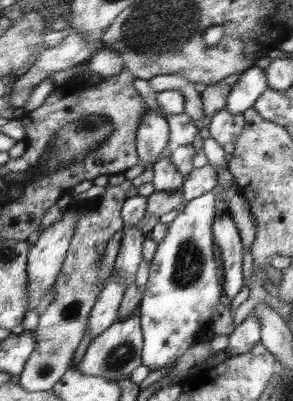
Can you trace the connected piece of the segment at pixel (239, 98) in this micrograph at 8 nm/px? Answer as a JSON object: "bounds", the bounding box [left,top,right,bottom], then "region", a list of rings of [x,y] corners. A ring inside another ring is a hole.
{"bounds":[225,66,268,114],"region":[[[256,66],[249,67],[240,73],[239,79],[226,97],[225,109],[234,114],[244,114],[253,108],[268,87],[265,70]]]}

